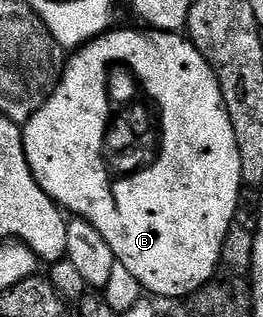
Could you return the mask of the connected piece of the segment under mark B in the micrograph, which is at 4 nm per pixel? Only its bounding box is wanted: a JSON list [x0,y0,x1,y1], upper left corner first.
[23,28,243,300]

